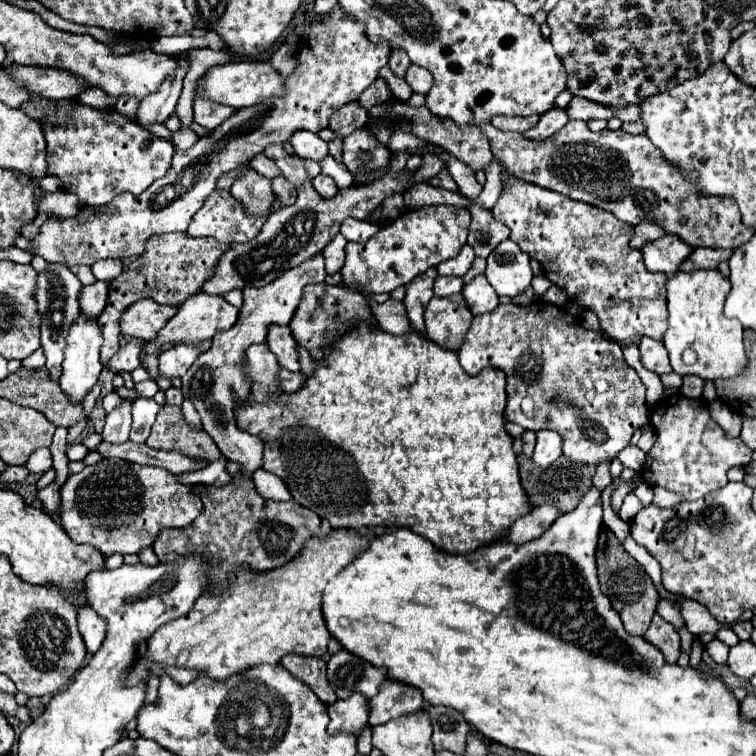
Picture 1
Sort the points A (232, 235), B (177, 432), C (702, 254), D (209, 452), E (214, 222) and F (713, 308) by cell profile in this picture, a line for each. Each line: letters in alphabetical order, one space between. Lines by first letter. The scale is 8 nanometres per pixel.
A E
B D
C
F

